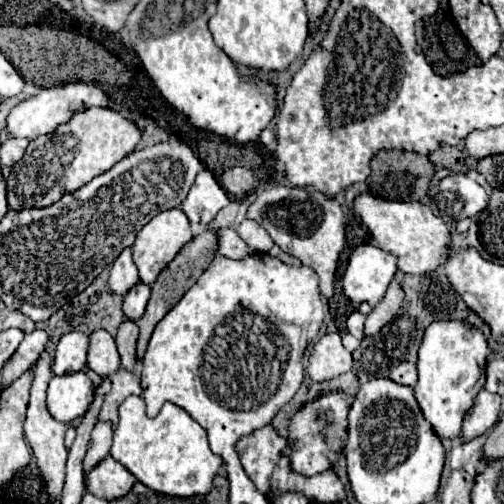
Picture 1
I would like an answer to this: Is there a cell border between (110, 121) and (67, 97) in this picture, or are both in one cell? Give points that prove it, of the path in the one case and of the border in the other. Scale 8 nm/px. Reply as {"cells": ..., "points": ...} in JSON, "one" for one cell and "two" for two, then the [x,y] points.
{"cells":"two","points":[[29,141],[35,140],[40,136],[52,134],[62,124],[67,124],[74,114],[83,112],[88,108],[102,107],[114,109]]}

